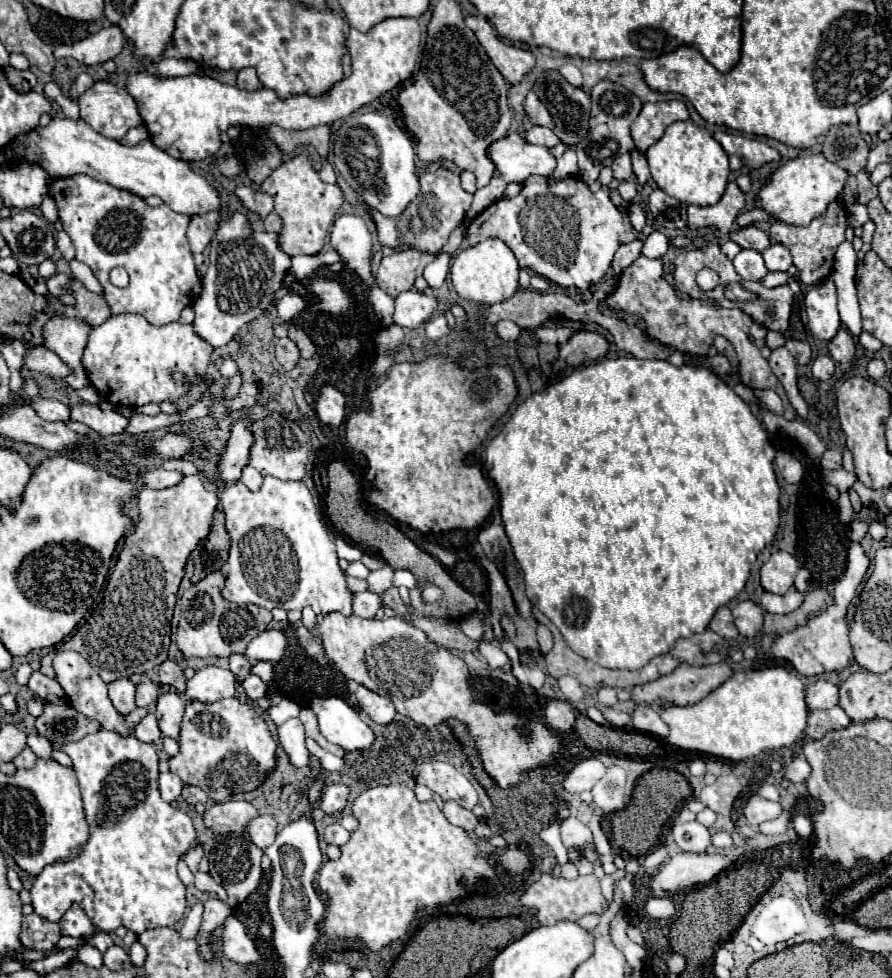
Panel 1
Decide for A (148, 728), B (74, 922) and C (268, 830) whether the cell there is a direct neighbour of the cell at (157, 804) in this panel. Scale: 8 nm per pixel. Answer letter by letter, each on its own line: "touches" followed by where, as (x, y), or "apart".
A: touches (144, 742)
B: touches (83, 911)
C: apart

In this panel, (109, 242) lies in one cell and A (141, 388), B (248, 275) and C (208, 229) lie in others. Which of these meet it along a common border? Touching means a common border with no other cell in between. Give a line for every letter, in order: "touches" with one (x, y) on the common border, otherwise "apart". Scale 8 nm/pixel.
A: touches (145, 318)
B: touches (200, 292)
C: touches (187, 239)

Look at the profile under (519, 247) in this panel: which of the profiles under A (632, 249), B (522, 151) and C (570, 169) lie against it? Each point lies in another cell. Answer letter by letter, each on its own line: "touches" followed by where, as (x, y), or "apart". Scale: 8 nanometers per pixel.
A: touches (616, 251)
B: touches (535, 174)
C: touches (560, 180)

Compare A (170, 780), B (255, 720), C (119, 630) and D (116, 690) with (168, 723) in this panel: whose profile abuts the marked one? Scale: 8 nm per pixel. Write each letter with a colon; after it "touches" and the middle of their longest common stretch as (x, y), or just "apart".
A: apart
B: touches (181, 720)
C: apart
D: apart

